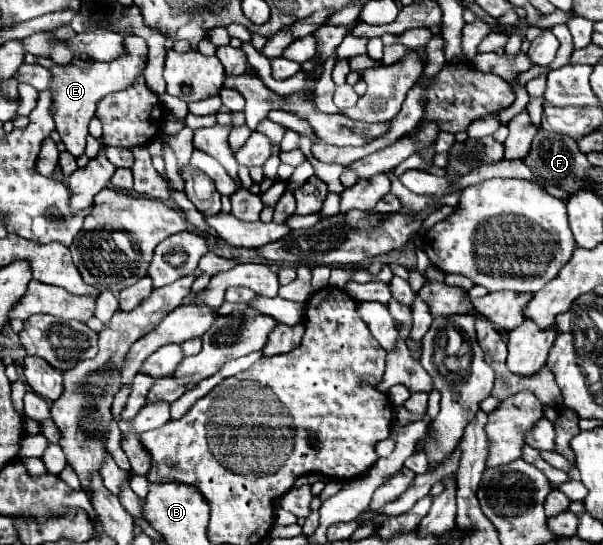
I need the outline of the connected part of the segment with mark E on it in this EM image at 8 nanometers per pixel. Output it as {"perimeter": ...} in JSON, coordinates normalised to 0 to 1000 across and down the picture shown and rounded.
{"perimeter":[[[211,62],[207,77],[204,77],[204,99],[184,114],[154,114],[151,125],[144,125],[144,128],[134,128],[128,121],[81,125],[88,136],[88,154],[85,154],[85,165],[91,169],[88,187],[95,194],[91,228],[95,228],[95,242],[104,257],[111,279],[118,279],[124,290],[141,279],[144,231],[161,202],[161,187],[167,180],[174,180],[177,172],[217,161],[224,154],[227,139],[237,136],[240,110],[244,110],[244,77],[234,73],[234,66]]]}

